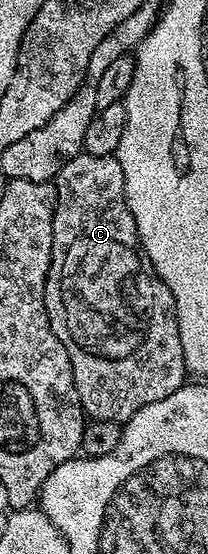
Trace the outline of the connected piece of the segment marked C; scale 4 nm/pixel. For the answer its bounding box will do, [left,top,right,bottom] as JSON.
[45,154,187,423]

